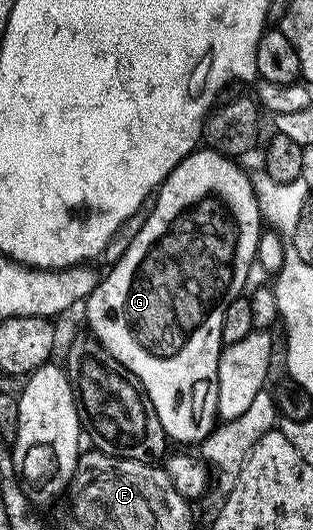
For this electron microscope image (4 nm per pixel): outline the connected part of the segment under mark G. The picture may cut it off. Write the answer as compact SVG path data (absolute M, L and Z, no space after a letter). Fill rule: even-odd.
M207 147L197 148L170 175L166 178L160 188L154 194L154 209L150 212L149 219L142 226L142 231L138 232L134 241L130 243L126 253L122 255L118 262L111 265L107 270L108 274L101 276L97 280L94 291L88 296L86 308L88 308L88 325L92 336L98 338L102 347L122 363L140 381L140 386L144 389L144 394L148 396L148 401L154 403L154 411L164 428L164 436L176 441L195 441L201 443L211 435L218 423L218 363L222 346L222 315L226 315L226 307L234 303L245 292L244 284L248 281L248 276L252 273L252 264L256 261L256 252L260 249L260 225L262 226L262 214L260 204L256 198L256 189L252 186L252 177L244 174L239 169L237 162L231 157L225 157L223 153L217 153L215 149Z

